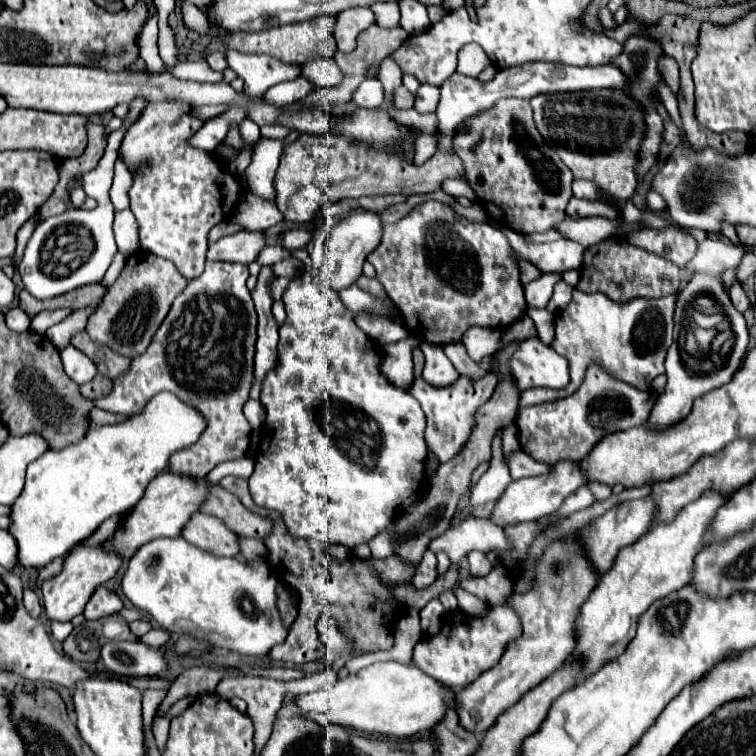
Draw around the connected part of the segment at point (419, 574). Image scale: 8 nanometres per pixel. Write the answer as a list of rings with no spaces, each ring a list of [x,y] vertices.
[[[426,550],[424,558],[420,560],[420,564],[416,566],[416,576],[414,576],[414,588],[422,590],[428,588],[434,580],[438,578],[438,570],[436,570],[436,554]]]

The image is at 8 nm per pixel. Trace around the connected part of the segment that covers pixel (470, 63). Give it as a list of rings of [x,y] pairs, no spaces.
[[[466,44],[458,52],[458,68],[460,68],[460,74],[464,74],[464,76],[476,78],[490,64],[491,61],[480,46]]]

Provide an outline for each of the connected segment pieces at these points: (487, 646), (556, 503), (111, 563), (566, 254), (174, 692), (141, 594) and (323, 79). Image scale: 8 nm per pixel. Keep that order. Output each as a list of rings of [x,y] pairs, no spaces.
[[[508,604],[488,606],[488,612],[484,616],[470,616],[462,610],[456,610],[454,618],[450,618],[438,634],[426,636],[414,646],[412,662],[444,686],[464,688],[470,682],[474,682],[484,670],[492,668],[506,652],[504,648],[520,636],[522,622]]]
[[[562,460],[558,464],[552,466],[552,472],[548,476],[538,476],[538,478],[522,478],[522,480],[514,480],[508,484],[508,488],[502,492],[502,496],[496,500],[496,506],[492,510],[490,520],[498,526],[514,526],[518,522],[532,522],[538,520],[542,516],[548,516],[552,512],[556,512],[562,504],[562,500],[572,494],[576,488],[580,488],[582,484],[586,484],[586,480],[582,478],[578,464],[576,462],[568,462]]]
[[[102,546],[74,550],[66,558],[62,572],[42,584],[42,604],[44,604],[44,612],[46,612],[48,620],[50,622],[68,622],[74,616],[82,614],[84,606],[88,604],[88,600],[92,596],[92,592],[100,584],[110,580],[118,572],[120,564],[122,564],[120,556],[112,554],[112,552],[106,552]]]
[[[502,228],[514,246],[514,250],[528,262],[532,262],[540,272],[564,272],[570,268],[580,268],[584,248],[570,240],[558,242],[530,242],[524,234]]]
[[[190,668],[190,670],[182,672],[182,674],[172,682],[172,686],[170,686],[170,690],[168,690],[168,696],[160,702],[155,717],[166,716],[166,712],[170,710],[170,706],[172,706],[176,700],[184,698],[184,692],[186,692],[186,696],[190,696],[190,698],[196,698],[196,696],[200,696],[200,694],[204,694],[204,692],[212,692],[222,676],[224,676],[222,672],[212,670],[212,668]]]
[[[182,536],[156,538],[144,544],[130,558],[128,568],[122,576],[124,596],[138,610],[144,610],[158,628],[174,634],[190,632],[194,638],[206,640],[216,648],[240,652],[246,656],[266,656],[276,644],[282,644],[286,640],[288,628],[276,606],[276,584],[278,580],[272,576],[268,564],[260,560],[248,560],[246,564],[242,564],[236,558],[212,556],[188,544]]]
[[[312,58],[302,66],[302,74],[322,88],[334,88],[344,80],[344,72],[334,58]]]

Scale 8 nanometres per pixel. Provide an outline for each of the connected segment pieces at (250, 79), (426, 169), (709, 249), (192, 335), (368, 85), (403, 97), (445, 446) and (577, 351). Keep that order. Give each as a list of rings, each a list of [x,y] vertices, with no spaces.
[[[228,48],[224,50],[224,58],[228,66],[244,78],[244,92],[250,96],[262,96],[270,86],[282,80],[292,80],[300,74],[300,66],[284,64],[272,56],[250,56]]]
[[[300,134],[296,142],[288,144],[280,156],[276,170],[276,206],[286,222],[306,224],[326,204],[342,198],[362,198],[378,194],[430,194],[440,190],[446,178],[466,178],[458,154],[438,150],[422,166],[414,166],[396,154],[386,154],[366,144],[336,134]]]
[[[706,238],[698,244],[698,252],[694,260],[686,266],[686,274],[690,272],[708,272],[722,274],[722,270],[736,268],[742,256],[748,252],[748,246],[734,246],[720,238]]]
[[[206,262],[206,270],[188,282],[184,292],[174,300],[168,316],[154,334],[148,350],[132,360],[132,368],[114,380],[114,390],[100,400],[94,400],[98,408],[120,412],[120,414],[140,414],[150,398],[158,392],[172,392],[188,406],[194,406],[206,418],[206,430],[186,450],[178,450],[170,456],[170,470],[186,476],[204,478],[216,464],[226,460],[238,460],[246,456],[250,444],[250,424],[242,414],[242,406],[248,400],[254,382],[254,346],[256,346],[256,310],[246,288],[248,268],[244,264],[230,262]]]
[[[362,80],[360,86],[352,92],[352,102],[360,108],[378,108],[384,106],[384,90],[378,80]]]
[[[400,86],[396,92],[394,92],[394,106],[396,108],[412,108],[414,106],[414,96],[404,88],[404,86]]]
[[[486,374],[484,378],[480,378],[476,382],[462,376],[452,386],[446,386],[446,388],[434,388],[424,378],[414,380],[414,384],[408,392],[420,402],[420,406],[426,414],[426,420],[428,420],[426,442],[428,442],[428,448],[438,456],[440,462],[450,462],[450,458],[458,456],[458,452],[468,442],[472,428],[476,424],[476,418],[474,418],[476,410],[488,400],[488,396],[492,396],[496,384],[498,384],[496,374]]]
[[[574,290],[572,302],[556,318],[556,338],[552,342],[552,348],[570,360],[572,380],[562,390],[536,388],[536,390],[522,392],[520,408],[574,394],[578,386],[584,382],[584,376],[590,364],[602,366],[606,374],[614,376],[614,380],[626,382],[642,392],[650,392],[652,380],[658,374],[664,374],[664,358],[672,342],[674,302],[676,302],[676,296],[666,296],[656,300],[634,298],[626,304],[616,304],[602,292],[586,294],[580,290]]]

